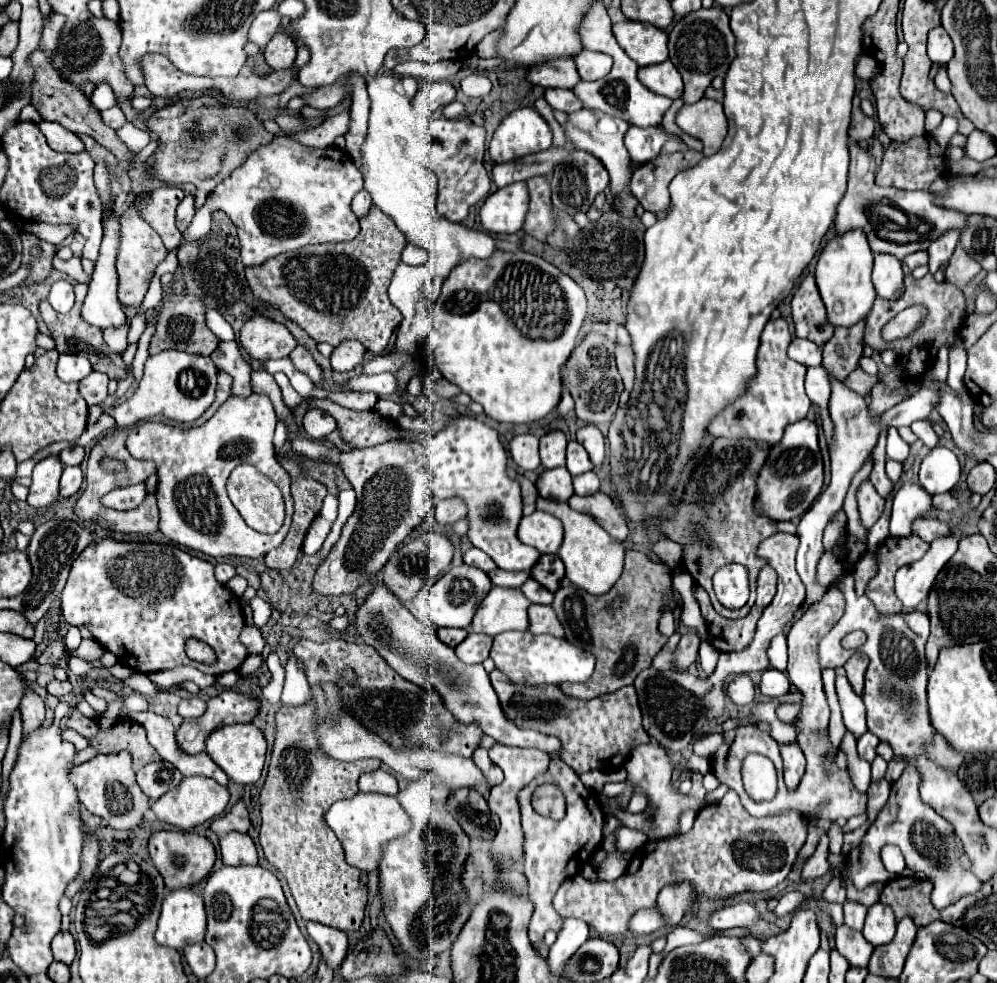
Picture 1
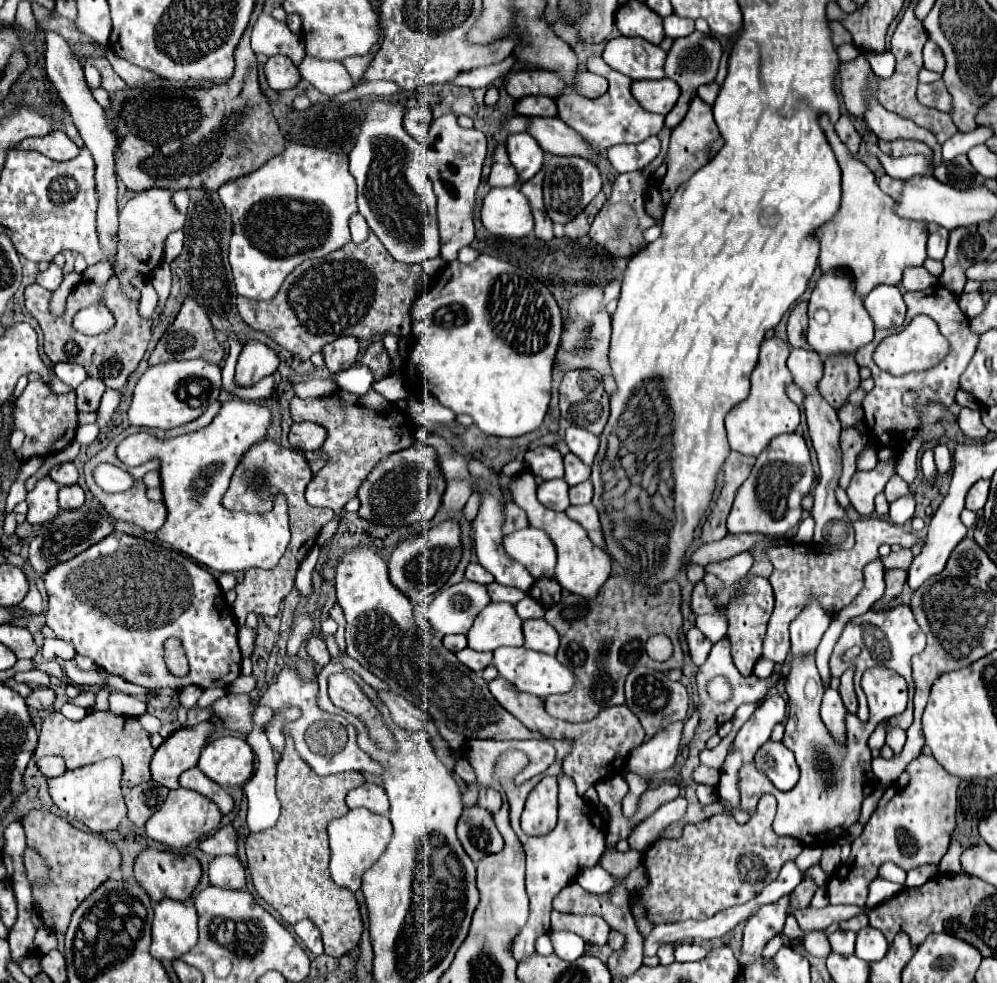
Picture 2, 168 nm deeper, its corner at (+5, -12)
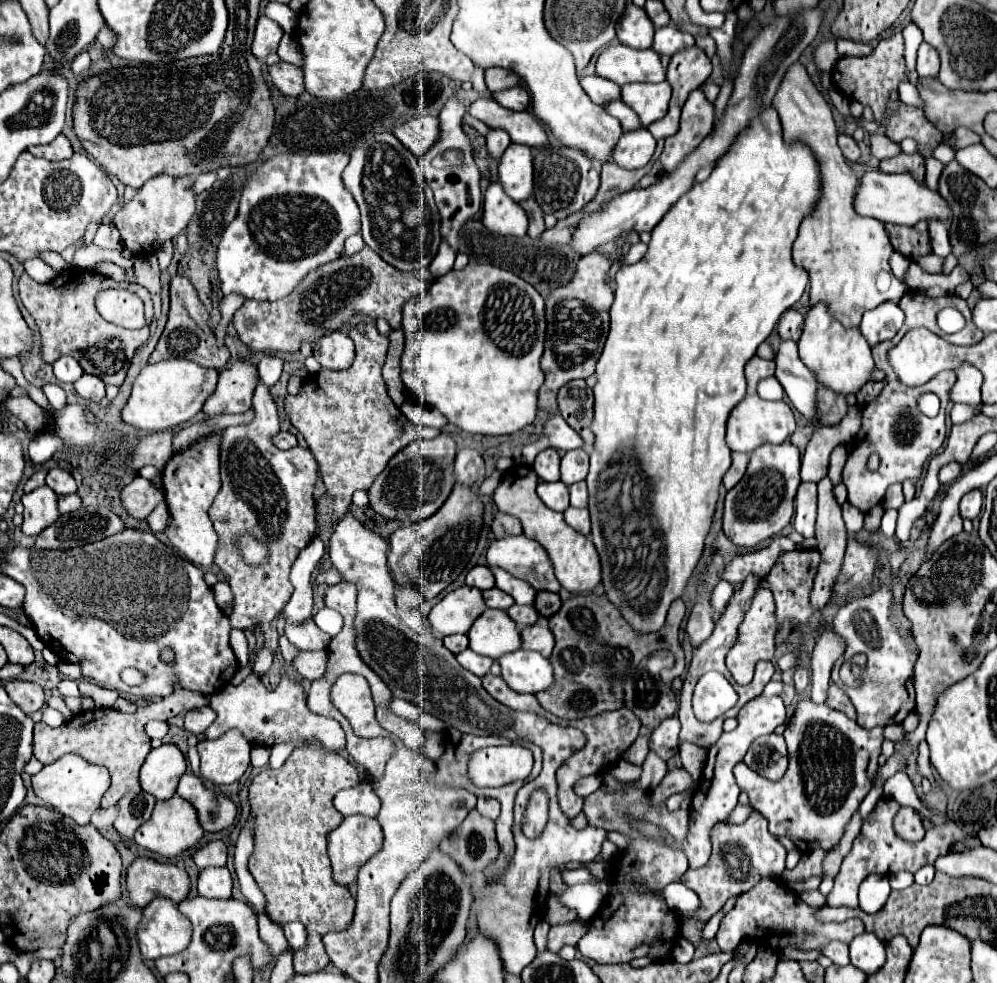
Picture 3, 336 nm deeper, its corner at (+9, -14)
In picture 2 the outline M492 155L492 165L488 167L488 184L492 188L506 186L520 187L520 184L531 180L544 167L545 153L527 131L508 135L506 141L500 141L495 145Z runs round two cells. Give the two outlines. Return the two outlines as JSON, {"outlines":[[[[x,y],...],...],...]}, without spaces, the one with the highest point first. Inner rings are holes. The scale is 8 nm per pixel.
{"outlines":[[[[527,131],[508,135],[506,151],[520,184],[531,180],[544,167],[545,153]]],[[[500,141],[493,150],[492,165],[488,167],[488,184],[492,188],[517,186],[520,187],[516,170],[510,164],[506,151],[506,141]]]]}

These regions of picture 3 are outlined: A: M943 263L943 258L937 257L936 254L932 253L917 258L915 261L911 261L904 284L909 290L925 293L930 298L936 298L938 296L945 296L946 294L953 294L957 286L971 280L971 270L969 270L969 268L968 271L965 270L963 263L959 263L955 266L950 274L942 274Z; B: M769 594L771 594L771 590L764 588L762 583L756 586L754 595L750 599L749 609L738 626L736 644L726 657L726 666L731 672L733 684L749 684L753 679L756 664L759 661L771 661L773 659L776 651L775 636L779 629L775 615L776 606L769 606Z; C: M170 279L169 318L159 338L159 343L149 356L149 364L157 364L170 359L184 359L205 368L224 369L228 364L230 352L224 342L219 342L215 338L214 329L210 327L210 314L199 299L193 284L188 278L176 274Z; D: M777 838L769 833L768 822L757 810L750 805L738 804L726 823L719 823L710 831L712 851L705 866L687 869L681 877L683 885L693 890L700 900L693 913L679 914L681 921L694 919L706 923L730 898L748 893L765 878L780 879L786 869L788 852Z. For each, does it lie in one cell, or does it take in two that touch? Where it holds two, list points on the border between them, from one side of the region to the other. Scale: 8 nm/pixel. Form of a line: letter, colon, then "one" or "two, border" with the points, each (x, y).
A: two, border (914, 262), (928, 273), (941, 273)
B: one
C: one
D: two, border (753, 808), (741, 823), (726, 823)

